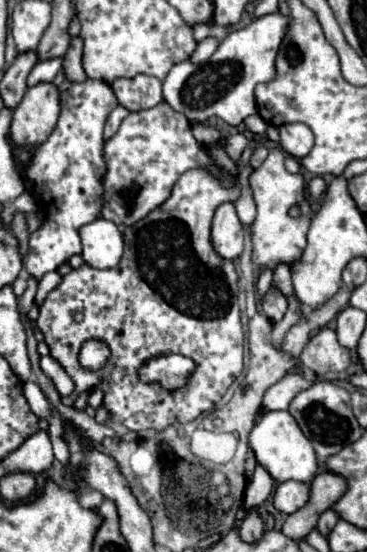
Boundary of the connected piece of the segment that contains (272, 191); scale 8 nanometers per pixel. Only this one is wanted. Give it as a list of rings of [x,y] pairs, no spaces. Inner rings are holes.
[[[272,148],[268,158],[264,160],[264,164],[250,174],[250,188],[252,188],[252,196],[254,196],[256,212],[258,212],[256,220],[250,228],[252,230],[252,244],[254,244],[252,260],[264,268],[274,268],[278,262],[292,264],[302,254],[302,250],[306,246],[306,232],[308,232],[308,226],[312,220],[310,204],[306,200],[304,176],[300,172],[290,174],[284,168],[282,148]],[[292,204],[300,206],[300,210],[302,210],[300,218],[290,218],[288,208]]]

